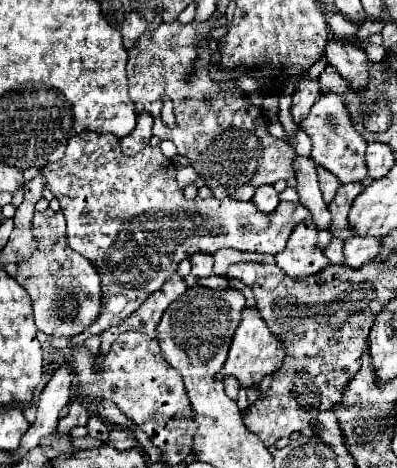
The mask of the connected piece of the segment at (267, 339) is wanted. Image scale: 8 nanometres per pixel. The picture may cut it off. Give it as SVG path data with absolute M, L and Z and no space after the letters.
M245 307L241 311L241 323L231 341L229 357L225 361L225 367L221 369L221 379L227 375L233 375L235 379L239 379L243 387L251 387L251 385L257 385L265 375L275 373L281 367L283 359L285 359L283 341L275 333L271 333L265 319L259 315L257 307Z

